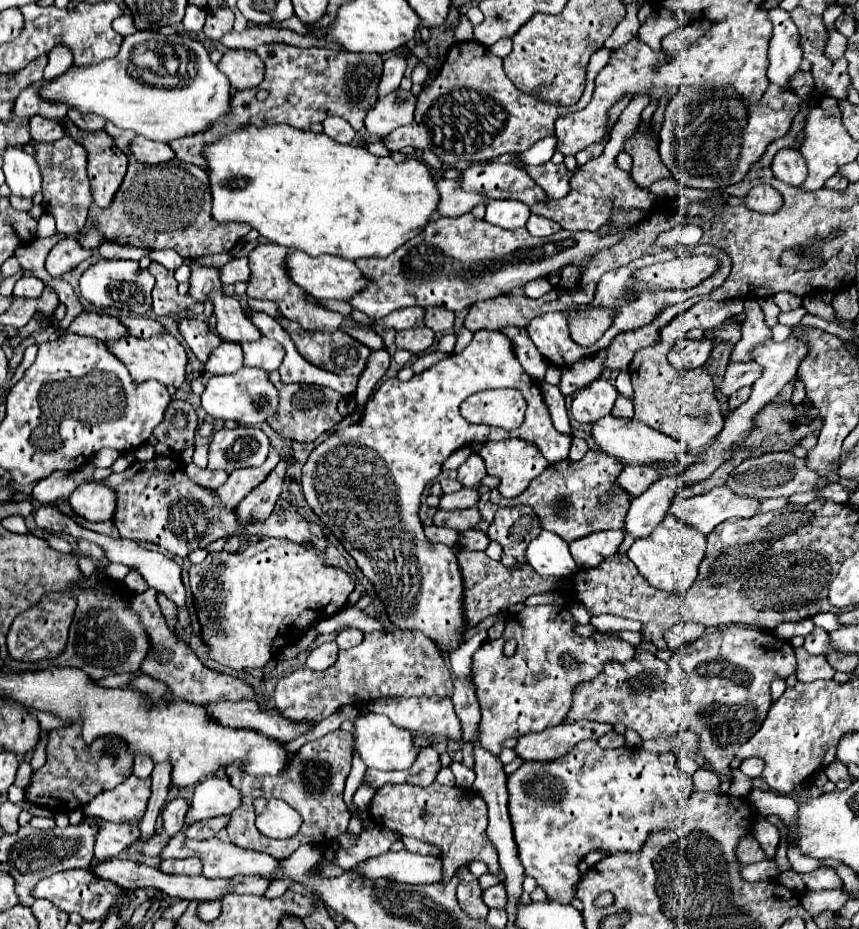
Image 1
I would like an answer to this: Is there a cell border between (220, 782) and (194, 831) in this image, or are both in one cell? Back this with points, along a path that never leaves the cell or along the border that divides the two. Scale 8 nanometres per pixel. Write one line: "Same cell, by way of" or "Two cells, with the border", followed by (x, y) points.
Two cells, with the border (185, 827), (189, 826), (191, 823), (194, 823), (195, 821), (204, 821), (207, 819), (212, 819), (213, 817), (230, 816)

